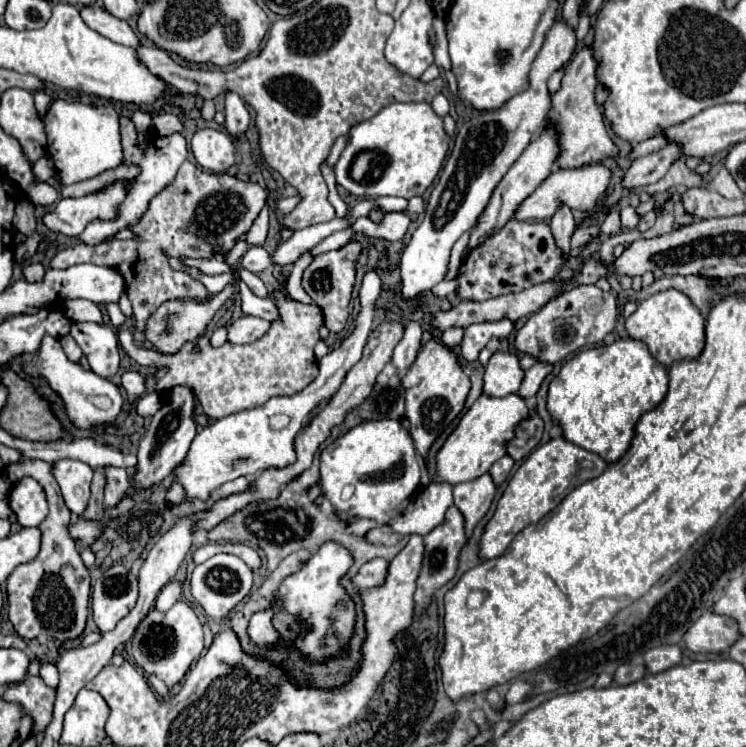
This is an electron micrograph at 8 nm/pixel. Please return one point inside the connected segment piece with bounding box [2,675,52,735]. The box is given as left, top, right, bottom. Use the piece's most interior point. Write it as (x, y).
(33, 694)

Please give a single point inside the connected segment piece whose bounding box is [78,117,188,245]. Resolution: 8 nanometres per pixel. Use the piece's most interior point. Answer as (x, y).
(158, 158)

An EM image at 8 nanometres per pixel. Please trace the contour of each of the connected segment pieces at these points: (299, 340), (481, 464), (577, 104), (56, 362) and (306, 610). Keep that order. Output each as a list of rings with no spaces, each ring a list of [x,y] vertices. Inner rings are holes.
[[[276,289],[276,307],[280,319],[272,321],[266,335],[250,345],[224,343],[222,347],[214,349],[208,337],[200,337],[200,353],[192,355],[192,343],[186,343],[178,353],[166,355],[156,349],[134,347],[132,333],[126,327],[120,329],[118,341],[120,347],[140,365],[160,369],[164,363],[168,367],[169,373],[157,382],[158,392],[163,393],[176,385],[184,385],[194,393],[208,419],[222,419],[244,409],[258,407],[276,395],[294,395],[310,385],[318,375],[314,345],[320,341],[318,329],[324,323],[322,309],[318,305],[294,301],[282,289]]]
[[[480,395],[476,403],[466,411],[466,415],[458,421],[456,429],[448,435],[444,445],[438,449],[434,481],[458,485],[488,473],[492,463],[506,453],[506,443],[508,439],[512,439],[516,423],[520,423],[524,415],[528,415],[528,405],[524,399],[516,399],[516,395],[506,395],[504,399]]]
[[[584,47],[584,49],[576,51],[572,55],[570,63],[566,65],[566,75],[562,79],[560,91],[556,91],[552,95],[552,109],[550,109],[548,119],[556,121],[560,127],[562,153],[558,157],[558,165],[564,169],[590,165],[590,163],[596,163],[604,157],[618,155],[618,149],[606,133],[602,113],[600,113],[596,99],[594,99],[594,89],[598,85],[596,69],[598,69],[598,61],[594,59],[592,47]]]
[[[44,337],[42,345],[40,345],[40,351],[32,353],[32,355],[24,355],[24,361],[26,361],[26,367],[24,371],[28,375],[42,375],[48,379],[50,387],[64,399],[64,405],[66,405],[66,413],[70,417],[70,421],[80,427],[80,429],[90,429],[94,425],[100,425],[100,423],[108,423],[112,419],[118,417],[120,409],[122,409],[122,395],[120,395],[120,389],[110,383],[108,379],[102,379],[98,377],[96,373],[92,371],[86,371],[82,369],[78,363],[72,363],[60,341],[56,337]]]
[[[324,543],[310,557],[310,561],[300,571],[284,579],[282,587],[278,589],[278,599],[284,599],[282,607],[298,615],[310,627],[292,643],[292,647],[300,649],[312,661],[324,661],[330,655],[340,655],[340,651],[348,643],[348,637],[352,637],[352,627],[356,617],[354,601],[338,581],[350,569],[350,565],[352,565],[352,555],[348,549],[344,549],[338,543]]]

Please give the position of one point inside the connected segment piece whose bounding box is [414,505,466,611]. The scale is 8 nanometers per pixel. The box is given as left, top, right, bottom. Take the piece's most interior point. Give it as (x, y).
(443, 543)

